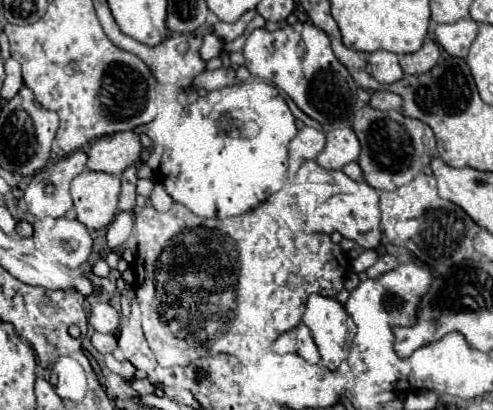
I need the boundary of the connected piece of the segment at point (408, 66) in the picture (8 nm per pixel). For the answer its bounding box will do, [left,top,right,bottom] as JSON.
[399,39,439,75]

